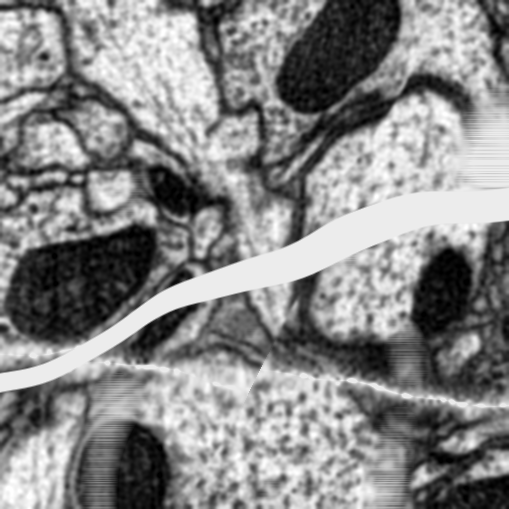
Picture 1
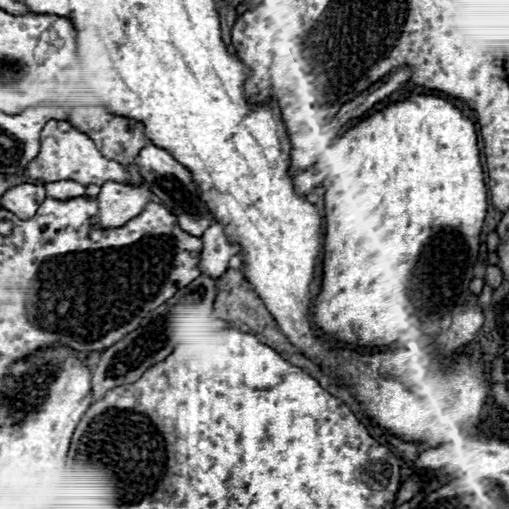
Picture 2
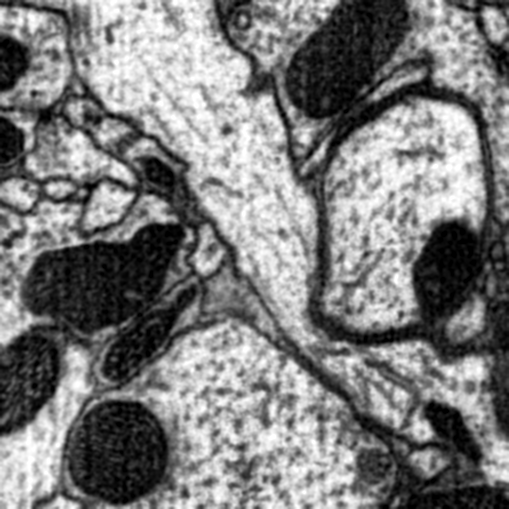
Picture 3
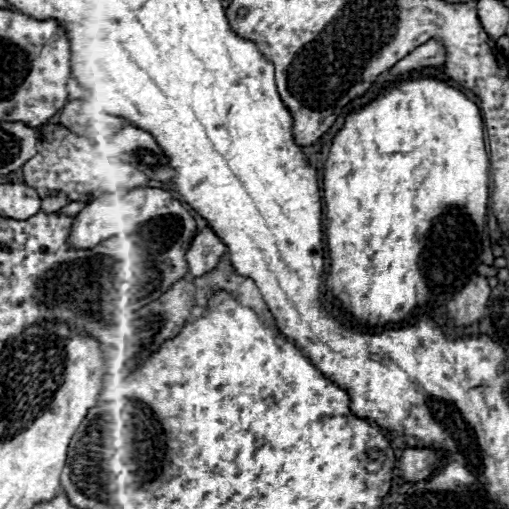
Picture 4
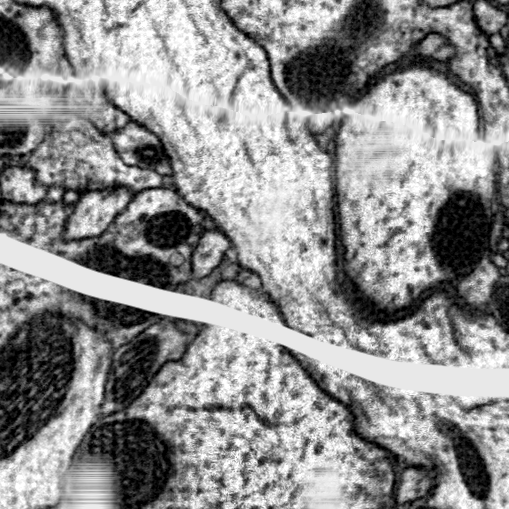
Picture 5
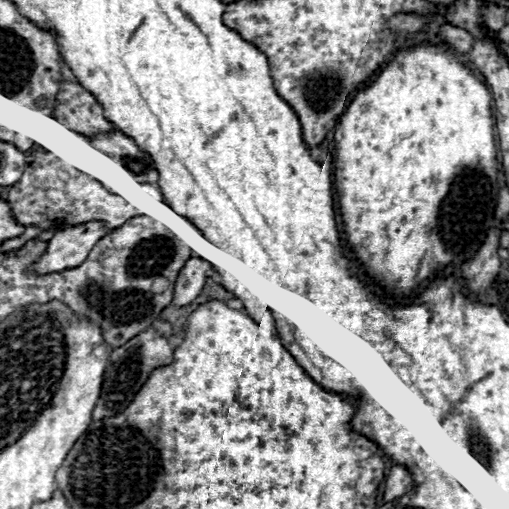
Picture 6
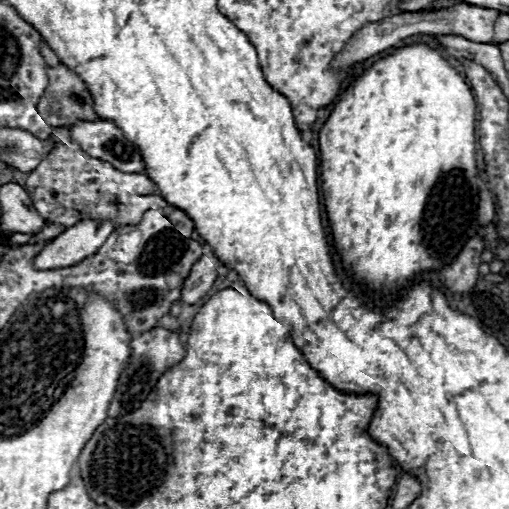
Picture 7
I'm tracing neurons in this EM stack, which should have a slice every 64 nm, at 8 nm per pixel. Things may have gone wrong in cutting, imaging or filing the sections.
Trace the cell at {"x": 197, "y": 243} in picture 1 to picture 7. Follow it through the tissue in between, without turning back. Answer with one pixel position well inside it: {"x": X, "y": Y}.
{"x": 203, "y": 276}

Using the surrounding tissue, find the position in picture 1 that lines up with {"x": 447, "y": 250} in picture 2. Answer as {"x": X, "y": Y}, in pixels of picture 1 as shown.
{"x": 453, "y": 262}

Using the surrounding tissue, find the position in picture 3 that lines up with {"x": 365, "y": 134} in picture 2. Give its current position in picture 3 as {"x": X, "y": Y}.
{"x": 368, "y": 140}

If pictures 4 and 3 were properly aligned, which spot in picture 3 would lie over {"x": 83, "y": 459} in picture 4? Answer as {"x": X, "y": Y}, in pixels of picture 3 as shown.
{"x": 83, "y": 453}

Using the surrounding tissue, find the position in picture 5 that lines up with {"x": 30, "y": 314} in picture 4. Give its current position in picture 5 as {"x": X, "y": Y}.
{"x": 33, "y": 320}

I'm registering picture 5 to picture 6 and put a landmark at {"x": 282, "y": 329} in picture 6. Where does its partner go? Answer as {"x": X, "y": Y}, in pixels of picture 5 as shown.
{"x": 293, "y": 322}

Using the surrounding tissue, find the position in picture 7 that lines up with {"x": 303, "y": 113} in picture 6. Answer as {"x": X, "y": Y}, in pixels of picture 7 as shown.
{"x": 293, "y": 104}

